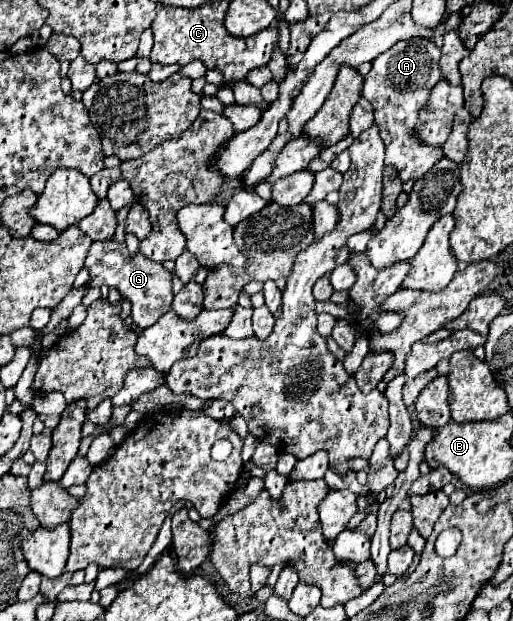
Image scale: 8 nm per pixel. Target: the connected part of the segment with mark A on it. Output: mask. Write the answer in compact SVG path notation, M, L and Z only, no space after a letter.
M409 39L405 43L397 43L373 59L373 67L363 83L363 97L373 105L375 125L379 127L381 139L387 147L385 165L397 167L401 181L421 179L421 175L425 175L443 157L443 149L421 143L413 135L417 115L427 103L429 91L441 79L439 55L441 51L437 45L427 39Z

